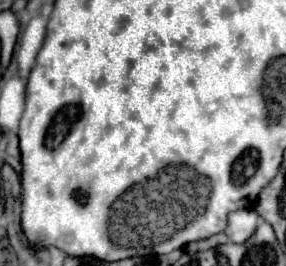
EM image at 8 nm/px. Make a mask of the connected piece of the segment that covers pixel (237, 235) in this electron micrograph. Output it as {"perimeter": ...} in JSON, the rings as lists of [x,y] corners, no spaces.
{"perimeter":[[[236,210],[228,214],[228,226],[224,232],[232,242],[242,244],[244,240],[248,240],[248,236],[252,236],[258,222],[260,216],[254,210]]]}

